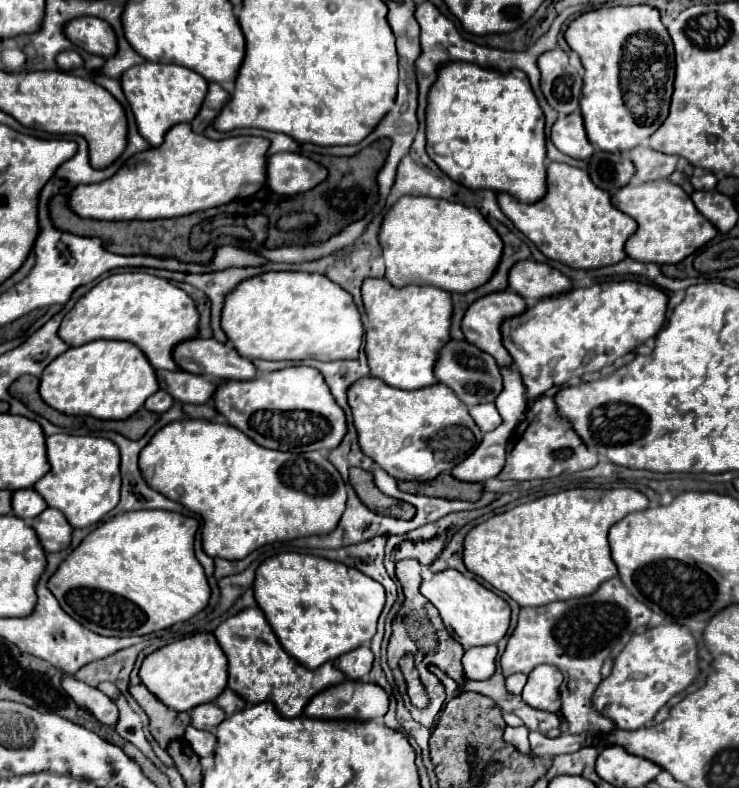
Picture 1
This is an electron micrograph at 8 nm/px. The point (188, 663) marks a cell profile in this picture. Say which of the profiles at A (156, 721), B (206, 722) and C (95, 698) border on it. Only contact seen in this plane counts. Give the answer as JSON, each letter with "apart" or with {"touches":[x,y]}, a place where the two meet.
{"A":{"touches":[162,701]},"B":{"touches":[200,705]},"C":"apart"}

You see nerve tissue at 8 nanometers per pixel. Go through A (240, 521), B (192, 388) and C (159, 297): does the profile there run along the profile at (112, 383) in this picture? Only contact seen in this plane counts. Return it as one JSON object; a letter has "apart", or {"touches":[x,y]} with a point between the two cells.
{"A":"apart","B":{"touches":[157,379]},"C":{"touches":[121,340]}}

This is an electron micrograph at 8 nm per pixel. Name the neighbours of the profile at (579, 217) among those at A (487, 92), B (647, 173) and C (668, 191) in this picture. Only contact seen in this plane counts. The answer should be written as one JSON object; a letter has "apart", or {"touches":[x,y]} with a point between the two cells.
{"A":{"touches":[529,202]},"B":"apart","C":{"touches":[627,215]}}

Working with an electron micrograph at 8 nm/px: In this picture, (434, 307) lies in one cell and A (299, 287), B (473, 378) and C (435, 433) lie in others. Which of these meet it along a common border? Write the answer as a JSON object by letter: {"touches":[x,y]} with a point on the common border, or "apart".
{"A":{"touches":[364,334]},"B":{"touches":[437,360]},"C":{"touches":[402,389]}}

